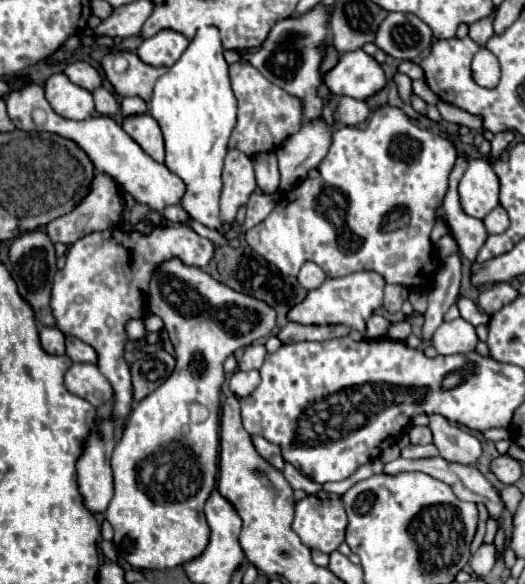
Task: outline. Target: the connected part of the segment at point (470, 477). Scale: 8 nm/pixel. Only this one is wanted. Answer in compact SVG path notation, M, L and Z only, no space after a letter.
M397 458L393 462L387 462L385 468L383 468L385 474L401 474L401 472L425 472L437 480L443 480L445 484L449 484L455 492L455 496L459 496L459 500L465 500L465 502L475 502L475 504L485 504L487 510L489 510L489 516L499 524L497 528L497 534L495 534L495 550L497 550L497 558L501 558L503 550L505 550L505 544L507 544L507 536L505 536L505 530L503 530L503 510L505 510L505 504L499 496L499 492L491 486L491 482L475 468L475 466L463 466L463 464L455 464L455 462L447 462L443 458L427 458L427 460L405 460L405 458Z

